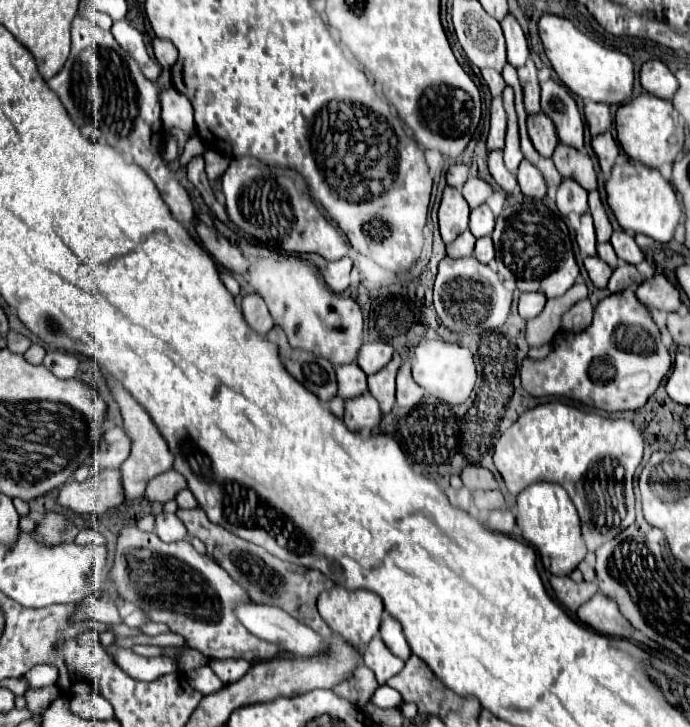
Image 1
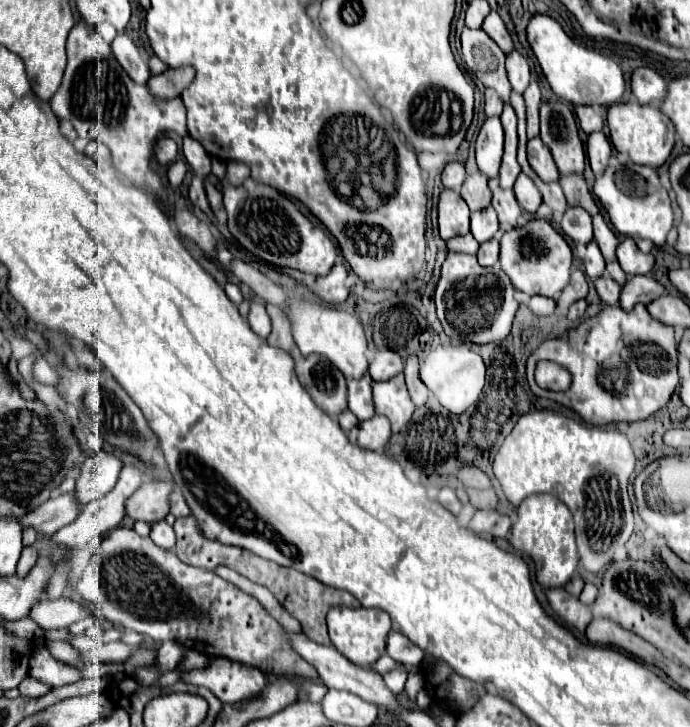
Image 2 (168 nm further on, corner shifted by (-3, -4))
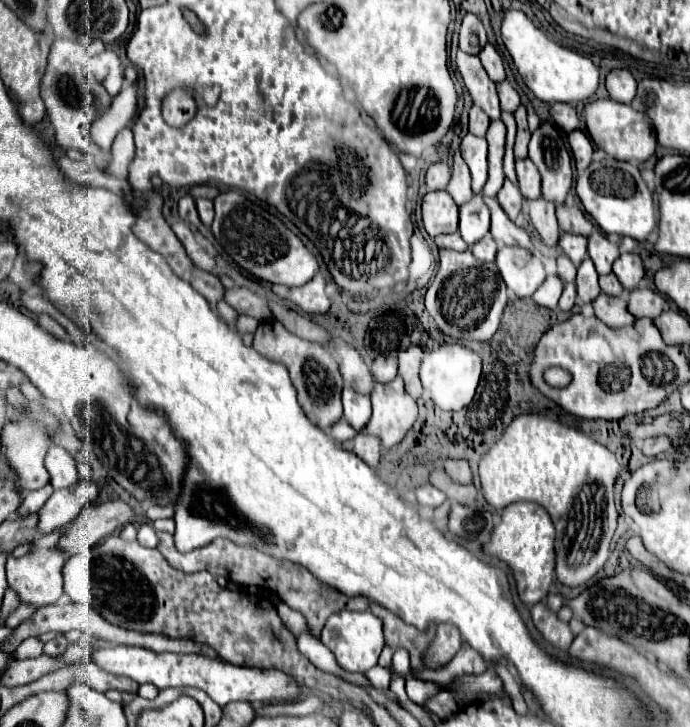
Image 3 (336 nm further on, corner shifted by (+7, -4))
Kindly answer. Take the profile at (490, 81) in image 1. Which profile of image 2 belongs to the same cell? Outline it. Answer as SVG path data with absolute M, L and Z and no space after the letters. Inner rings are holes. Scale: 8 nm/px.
M485 89L485 113L487 115L501 115L503 109L503 101L499 99L499 95L495 95L495 91Z

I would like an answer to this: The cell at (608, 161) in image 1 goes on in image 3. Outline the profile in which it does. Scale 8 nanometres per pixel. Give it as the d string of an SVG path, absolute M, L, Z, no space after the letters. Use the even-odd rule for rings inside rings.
M581 129L571 131L567 135L567 141L569 141L569 147L573 151L573 159L575 159L577 173L585 171L589 167L589 163L591 163L591 155L593 155L593 145L591 145L587 133L581 131Z

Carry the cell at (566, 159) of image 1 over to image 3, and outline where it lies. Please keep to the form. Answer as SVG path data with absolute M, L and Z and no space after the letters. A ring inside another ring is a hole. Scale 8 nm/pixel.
M557 205L557 221L565 233L575 233L583 237L589 237L595 229L593 223L583 215L583 211L577 205L573 207Z

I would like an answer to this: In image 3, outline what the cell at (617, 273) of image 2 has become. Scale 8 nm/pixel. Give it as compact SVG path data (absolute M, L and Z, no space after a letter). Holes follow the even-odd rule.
M613 273L601 275L601 277L599 277L599 285L601 285L603 293L607 293L607 295L611 295L611 297L621 297L621 293L623 293L623 287L621 287L619 279L617 279Z

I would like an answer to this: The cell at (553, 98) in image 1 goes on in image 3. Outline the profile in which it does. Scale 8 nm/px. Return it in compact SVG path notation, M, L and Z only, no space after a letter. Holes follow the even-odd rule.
M541 123L531 135L529 159L541 175L543 199L555 205L565 203L571 189L571 155L553 123Z

